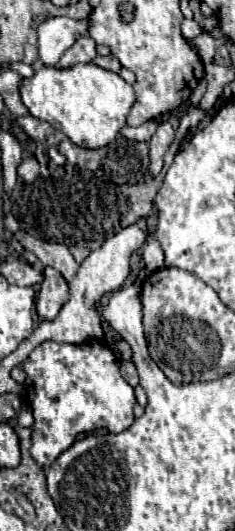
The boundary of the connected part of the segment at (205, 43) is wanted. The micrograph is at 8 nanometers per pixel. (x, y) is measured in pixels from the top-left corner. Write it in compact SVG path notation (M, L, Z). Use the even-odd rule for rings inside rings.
M202 33L202 35L198 35L196 39L192 39L192 45L194 45L196 51L202 55L202 61L204 61L204 63L210 63L210 61L214 59L214 51L216 51L218 41L212 39L208 33Z

